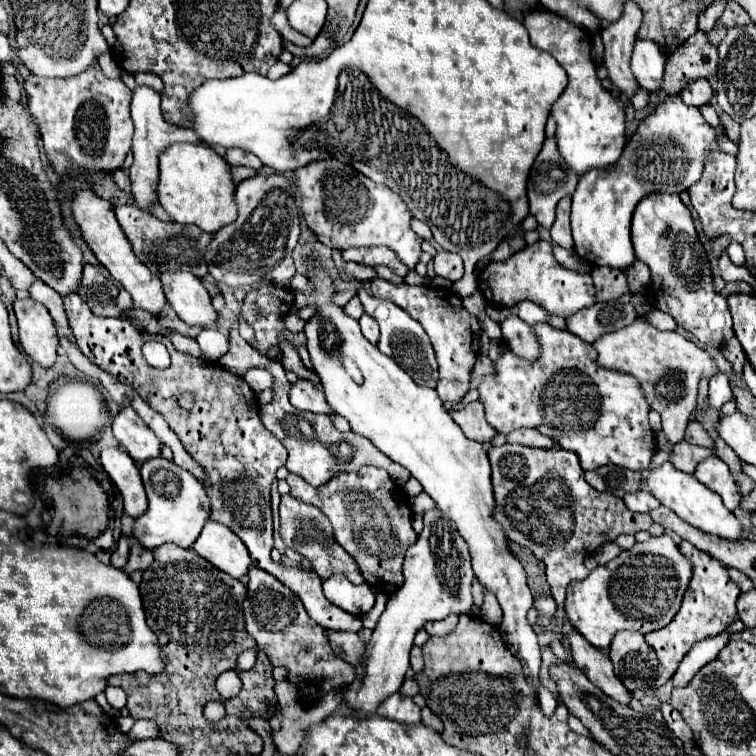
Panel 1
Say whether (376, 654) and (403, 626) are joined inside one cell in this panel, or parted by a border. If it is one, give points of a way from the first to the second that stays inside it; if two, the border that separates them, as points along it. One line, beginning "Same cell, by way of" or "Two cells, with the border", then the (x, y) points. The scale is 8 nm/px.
Same cell, by way of (393, 630)

